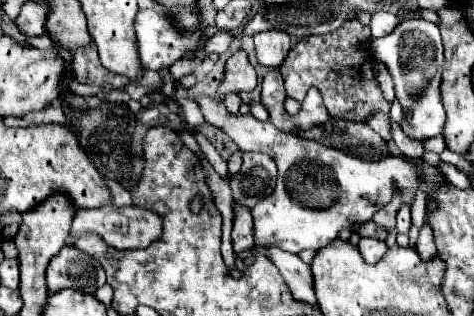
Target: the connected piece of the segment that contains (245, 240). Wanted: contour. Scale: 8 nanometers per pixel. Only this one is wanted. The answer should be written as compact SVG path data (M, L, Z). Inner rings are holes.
M234 203L234 229L232 229L232 243L234 253L242 253L254 249L254 231L252 231L252 215L250 209L240 209Z

